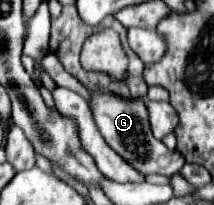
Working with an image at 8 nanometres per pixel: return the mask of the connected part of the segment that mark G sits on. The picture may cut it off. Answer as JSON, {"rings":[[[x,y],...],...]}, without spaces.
{"rings":[[[90,91],[90,109],[94,115],[94,121],[104,137],[104,141],[124,159],[128,161],[134,169],[140,173],[162,173],[172,177],[182,169],[186,163],[184,157],[178,151],[170,151],[162,141],[152,137],[150,121],[148,121],[148,109],[146,109],[146,99],[136,97],[136,99],[124,99],[114,93],[106,91]]]}

